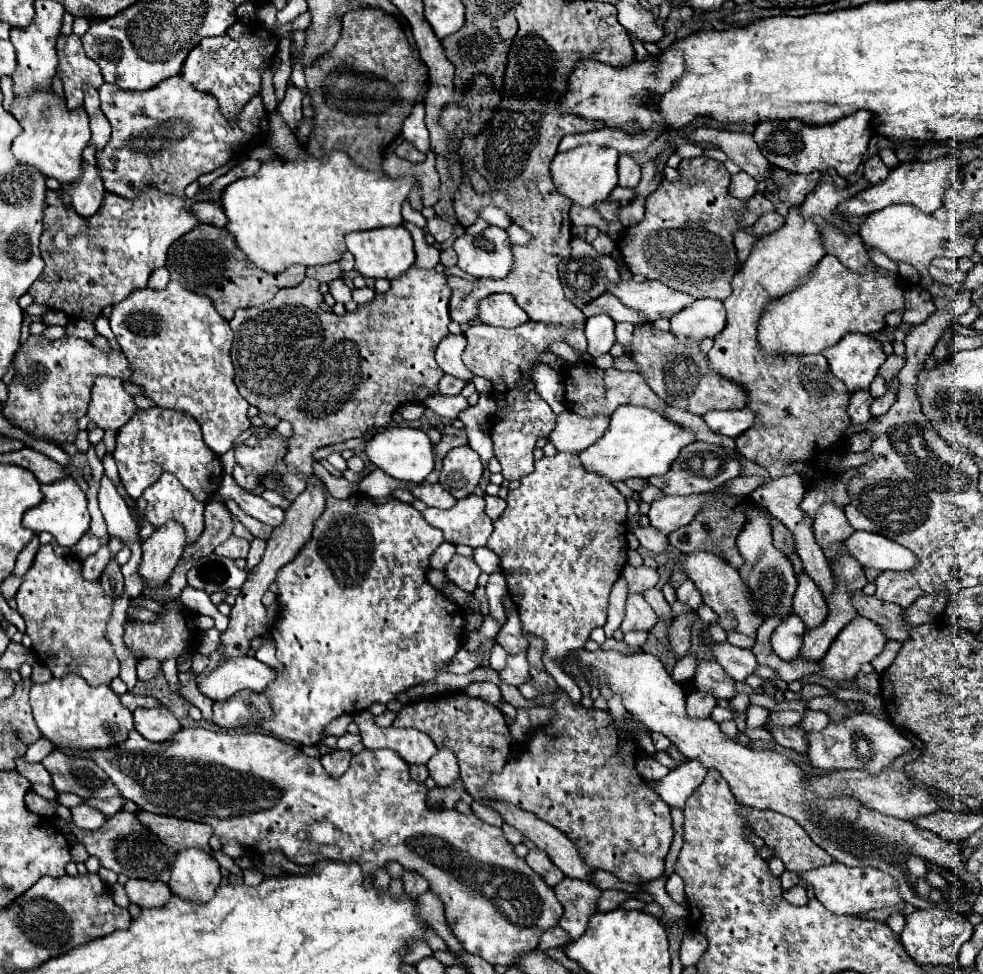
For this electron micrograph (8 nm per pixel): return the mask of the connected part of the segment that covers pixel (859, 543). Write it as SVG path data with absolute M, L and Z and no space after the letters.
M856 531L844 541L848 553L862 565L878 571L908 571L916 565L916 555L906 547L868 531Z

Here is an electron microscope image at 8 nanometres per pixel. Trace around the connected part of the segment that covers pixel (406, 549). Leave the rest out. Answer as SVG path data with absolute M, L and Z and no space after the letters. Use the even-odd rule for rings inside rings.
M330 493L326 495L326 509L320 515L320 519L314 521L314 529L312 529L312 537L304 543L304 547L300 549L300 553L276 573L274 583L278 585L278 607L280 607L280 619L274 621L270 635L274 639L276 645L276 659L280 663L284 663L286 671L276 671L278 677L274 683L270 683L266 687L266 695L272 699L272 707L274 707L274 715L270 721L264 721L260 727L274 733L280 739L292 739L296 743L302 745L314 745L318 741L322 741L322 729L336 717L340 717L342 713L356 713L356 711L364 711L366 707L370 707L372 703L380 701L380 703L388 703L392 699L396 699L398 693L422 683L422 681L430 681L440 673L440 667L444 665L444 661L452 659L452 655L456 655L456 651L460 649L460 633L462 633L462 613L460 607L456 603L452 603L450 599L446 599L444 605L444 595L440 591L436 591L428 581L426 581L426 571L428 571L428 561L430 555L436 551L436 547L444 541L442 531L428 525L422 519L422 513L416 511L410 503L402 503L402 501L388 501L388 503L374 503L370 497L362 495L362 493L354 493L348 499L334 499Z

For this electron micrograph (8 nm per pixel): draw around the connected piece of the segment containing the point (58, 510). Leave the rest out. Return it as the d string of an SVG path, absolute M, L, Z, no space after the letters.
M64 477L60 481L54 481L54 483L48 483L48 485L42 485L40 487L44 499L28 509L24 513L24 519L22 519L22 525L34 533L42 533L42 531L48 531L56 537L58 545L64 545L64 547L72 547L90 527L90 513L86 509L86 497L84 493L80 491L76 479L72 477Z

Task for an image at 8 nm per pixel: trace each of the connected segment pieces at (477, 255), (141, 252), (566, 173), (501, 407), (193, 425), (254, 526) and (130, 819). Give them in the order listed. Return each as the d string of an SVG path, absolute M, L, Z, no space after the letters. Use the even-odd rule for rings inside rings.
M490 225L476 239L462 235L454 241L458 267L472 277L502 279L512 267L512 249L504 229Z
M152 187L134 201L106 193L102 207L92 217L80 217L76 215L76 211L72 211L70 195L66 191L46 191L44 233L40 237L40 251L46 267L28 289L28 293L38 305L44 305L52 311L64 311L68 317L80 317L88 323L94 323L104 307L120 303L136 289L144 289L150 273L158 267L164 267L168 247L180 235L188 233L200 223L194 215L188 213L188 207L192 203L196 203L196 199L170 197Z
M580 145L572 151L558 153L550 163L550 173L556 185L556 191L560 195L568 197L576 205L590 207L590 205L596 205L598 201L604 201L610 195L610 191L616 187L618 183L616 163L618 163L616 149L598 147L598 145Z
M526 321L524 325L520 325L516 329L498 329L498 327L478 323L478 325L468 327L466 333L464 333L466 339L468 339L468 345L466 345L464 353L462 353L464 365L474 375L490 379L492 397L500 399L500 401L496 401L496 413L490 417L490 439L494 443L494 457L500 461L502 475L508 481L522 479L524 475L530 475L534 471L534 455L532 455L534 445L536 445L536 441L540 437L548 437L550 431L554 429L556 415L550 409L550 405L536 393L536 387L534 387L534 381L532 381L532 371L540 365L540 355L546 353L554 341L562 341L566 331L568 331L568 327L564 323L556 325L556 323Z
M138 409L116 435L114 461L118 465L120 481L132 499L138 499L162 473L170 471L198 501L208 503L208 499L216 495L222 479L220 459L204 445L198 421L192 415L186 415L186 411L176 409Z
M227 501L225 502L226 506L228 507L231 514L233 514L250 532L253 536L264 538L265 537L269 539L273 528L261 523L260 521L250 517L236 503L233 501Z
M58 805L54 809L54 813L56 813L56 817L60 817L68 823L68 827L76 835L78 843L82 843L90 855L96 855L100 859L102 867L112 869L116 873L124 873L126 877L140 877L140 879L148 879L148 881L168 883L176 855L172 855L168 851L168 847L164 847L164 843L160 843L156 839L156 835L148 835L148 831L144 831L144 827L140 827L140 823L136 823L134 813L118 811L96 831L84 831L80 827L76 827L70 819L70 809L66 809L62 805Z

